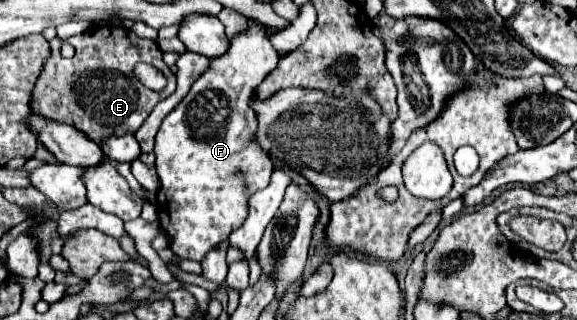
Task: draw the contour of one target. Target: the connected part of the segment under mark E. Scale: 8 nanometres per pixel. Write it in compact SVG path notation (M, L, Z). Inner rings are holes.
M96 25L82 35L70 37L68 43L76 49L76 55L72 59L64 59L60 55L62 41L58 37L50 41L52 55L46 61L46 67L42 69L42 75L38 77L38 83L34 87L32 109L40 111L56 123L76 127L96 143L110 135L136 133L154 109L154 105L172 95L176 89L176 75L162 61L162 51L158 43L150 39L140 39L130 29ZM138 61L158 67L168 79L168 85L162 91L146 89L132 73Z

